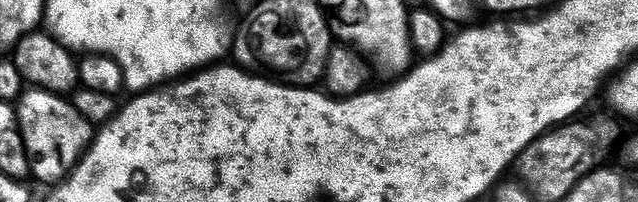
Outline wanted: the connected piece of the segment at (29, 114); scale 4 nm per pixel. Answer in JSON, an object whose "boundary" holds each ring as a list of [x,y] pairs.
{"boundary":[[[26,89],[16,107],[23,144],[27,144],[27,156],[33,169],[32,177],[41,182],[53,182],[49,184],[64,182],[89,149],[95,137],[95,127],[79,116],[68,97],[46,90]]]}

